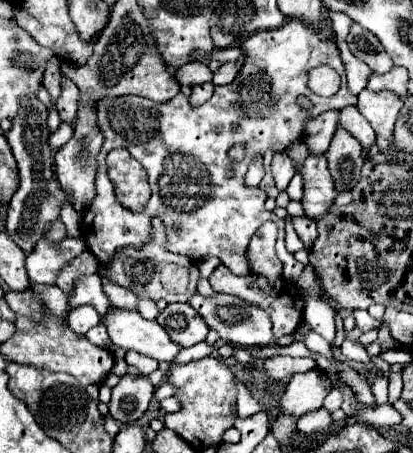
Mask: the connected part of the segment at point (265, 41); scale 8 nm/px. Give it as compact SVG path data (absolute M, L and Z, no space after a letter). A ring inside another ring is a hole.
M287 21L279 29L271 31L257 31L251 37L247 37L241 45L243 49L243 65L231 85L215 87L213 97L203 103L203 105L191 105L189 97L183 93L177 93L167 103L153 103L151 99L143 99L137 95L123 95L123 97L103 97L95 103L97 111L97 121L99 129L103 133L103 147L97 155L97 165L99 173L95 177L95 201L91 207L83 213L83 239L87 249L103 263L115 255L115 249L119 247L139 247L141 243L147 241L149 235L149 225L151 225L151 215L157 215L165 221L167 225L167 237L169 237L169 251L173 253L183 253L191 261L203 259L207 255L219 257L235 275L247 275L251 272L247 261L247 247L255 231L265 223L265 221L275 221L279 227L279 237L277 237L277 257L283 263L283 279L289 279L293 283L299 281L304 265L299 263L287 249L285 249L285 229L283 229L283 219L277 219L271 211L265 209L266 194L257 188L245 187L243 177L248 171L249 163L255 157L265 155L267 151L279 153L291 147L293 143L303 139L305 123L315 117L325 113L327 109L335 107L347 107L355 105L357 97L349 93L347 81L345 81L345 67L339 57L339 49L333 39L333 31L323 29L317 31L313 27L303 25L301 21ZM319 65L333 67L341 75L341 89L333 97L319 97L307 87L307 71ZM299 95L307 95L313 101L313 107L309 111L303 111L295 101ZM243 143L247 147L245 159L241 163L231 163L227 159L227 151L235 145ZM111 147L123 147L131 153L133 159L143 163L149 175L149 185L151 185L151 199L147 207L141 213L129 213L119 205L117 197L111 191L111 181L103 181L103 171L105 171L105 155L111 151ZM233 171L233 177L227 177L227 173Z

